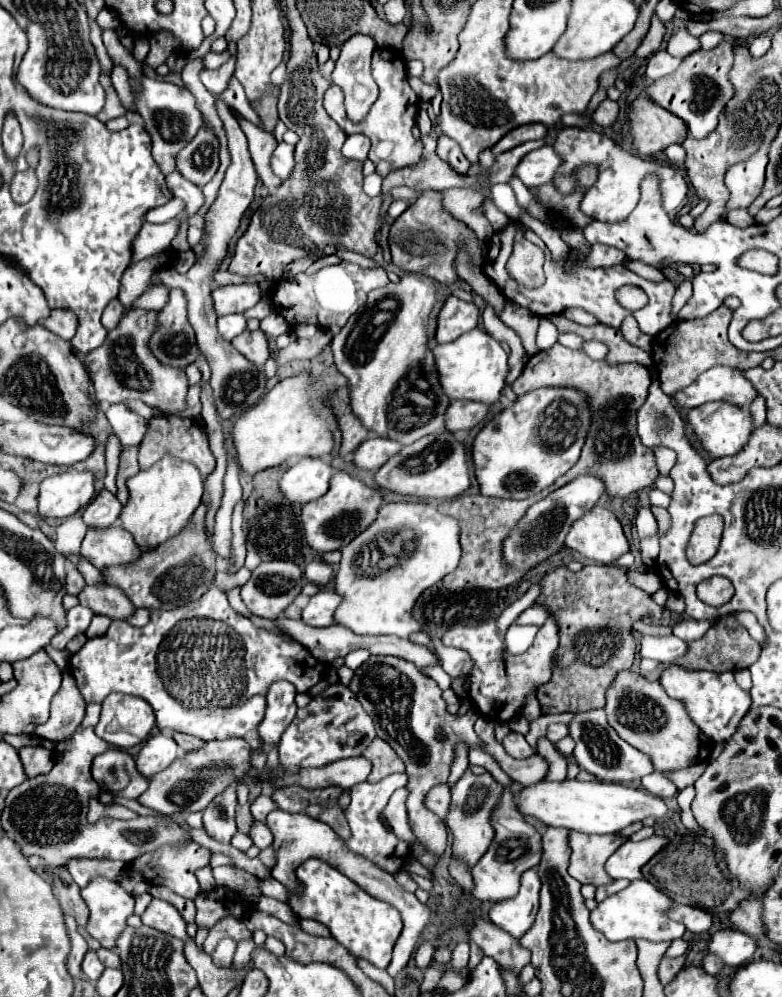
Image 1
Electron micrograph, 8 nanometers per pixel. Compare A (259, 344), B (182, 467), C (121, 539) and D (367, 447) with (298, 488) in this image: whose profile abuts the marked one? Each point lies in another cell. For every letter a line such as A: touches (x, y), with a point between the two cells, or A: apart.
A: apart
B: apart
C: apart
D: apart

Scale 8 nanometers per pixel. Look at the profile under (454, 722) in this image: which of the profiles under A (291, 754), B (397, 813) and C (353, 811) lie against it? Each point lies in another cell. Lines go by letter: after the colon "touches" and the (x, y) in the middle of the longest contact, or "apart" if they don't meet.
A: touches (364, 710)
B: touches (407, 814)
C: touches (407, 778)

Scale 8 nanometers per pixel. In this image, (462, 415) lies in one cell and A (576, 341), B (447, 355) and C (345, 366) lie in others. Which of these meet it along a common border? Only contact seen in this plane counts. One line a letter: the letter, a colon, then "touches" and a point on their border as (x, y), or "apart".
A: apart
B: touches (472, 400)
C: touches (445, 413)

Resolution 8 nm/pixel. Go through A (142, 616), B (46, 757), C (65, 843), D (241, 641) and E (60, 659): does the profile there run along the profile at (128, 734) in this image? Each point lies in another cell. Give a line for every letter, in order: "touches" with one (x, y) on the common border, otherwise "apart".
A: apart
B: apart
C: touches (100, 738)
D: touches (137, 696)
E: apart

